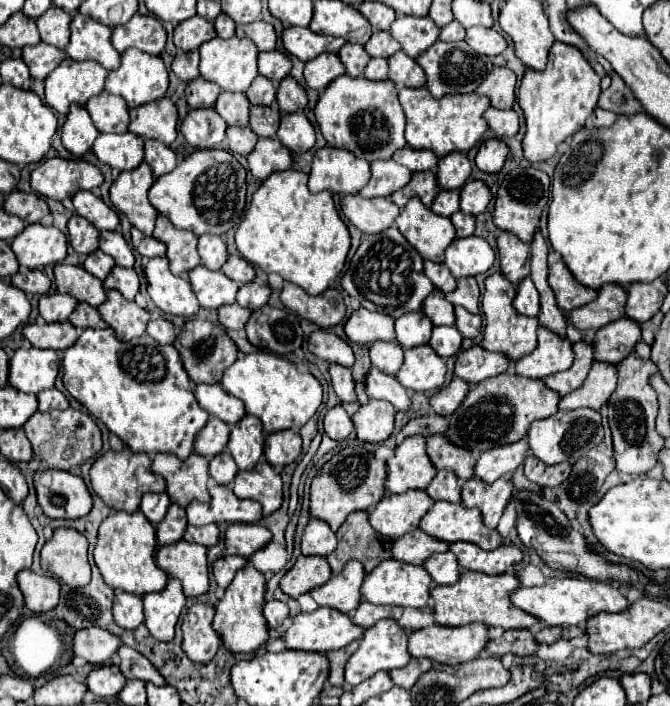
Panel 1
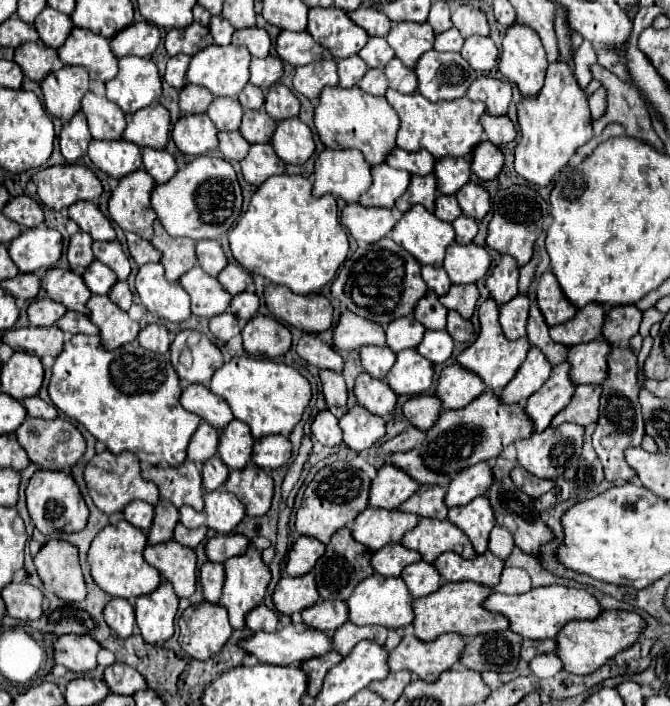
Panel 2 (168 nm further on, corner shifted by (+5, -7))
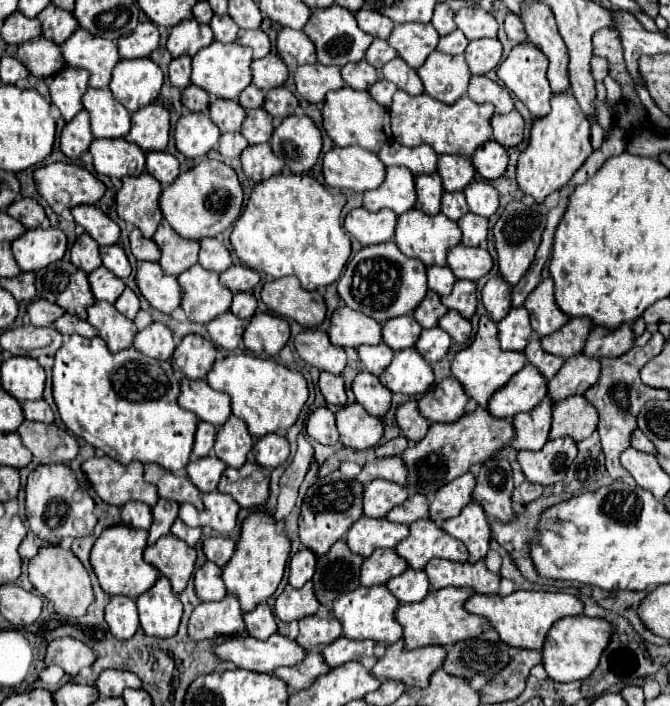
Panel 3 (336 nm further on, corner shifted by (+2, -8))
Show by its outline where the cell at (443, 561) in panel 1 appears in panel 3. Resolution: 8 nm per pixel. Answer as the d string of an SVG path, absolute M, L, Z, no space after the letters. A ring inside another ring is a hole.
M407 568L403 574L391 578L387 586L391 588L391 592L397 596L401 604L421 602L429 594L429 588L431 588L425 570L413 570L413 568Z

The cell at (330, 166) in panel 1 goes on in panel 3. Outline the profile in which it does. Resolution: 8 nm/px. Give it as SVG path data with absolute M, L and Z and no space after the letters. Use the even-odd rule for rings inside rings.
M335 146L323 156L323 176L329 190L367 192L379 188L385 166L377 154L359 146Z

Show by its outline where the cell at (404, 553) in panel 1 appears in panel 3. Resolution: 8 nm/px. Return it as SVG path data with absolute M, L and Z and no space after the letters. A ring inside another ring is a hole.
M393 548L375 550L369 558L365 558L361 568L361 584L373 586L373 584L385 584L389 578L399 576L407 568L407 560L397 556Z

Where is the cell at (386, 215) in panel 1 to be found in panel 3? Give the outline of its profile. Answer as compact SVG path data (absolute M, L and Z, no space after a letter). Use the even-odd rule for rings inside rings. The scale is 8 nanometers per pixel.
M355 208L345 216L345 230L355 236L363 246L381 244L393 240L397 224L397 214L389 208L379 212L369 212L365 208Z

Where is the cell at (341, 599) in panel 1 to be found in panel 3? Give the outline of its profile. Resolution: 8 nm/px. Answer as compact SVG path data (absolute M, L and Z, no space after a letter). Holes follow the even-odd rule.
M329 614L327 618L307 616L299 620L299 636L295 638L305 650L311 650L315 644L331 644L341 636L339 620Z

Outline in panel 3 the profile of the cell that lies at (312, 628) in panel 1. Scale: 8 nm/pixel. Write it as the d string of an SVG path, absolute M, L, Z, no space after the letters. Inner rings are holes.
M273 634L267 640L257 640L253 636L227 638L223 644L215 646L215 654L239 668L269 674L275 668L299 664L307 656L307 650L287 636Z

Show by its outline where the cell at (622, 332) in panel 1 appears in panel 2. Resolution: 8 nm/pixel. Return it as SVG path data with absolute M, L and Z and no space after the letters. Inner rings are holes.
M604 339L570 347L566 361L570 363L572 383L574 385L602 383L608 373L608 367L606 367L608 351L610 351L610 345Z

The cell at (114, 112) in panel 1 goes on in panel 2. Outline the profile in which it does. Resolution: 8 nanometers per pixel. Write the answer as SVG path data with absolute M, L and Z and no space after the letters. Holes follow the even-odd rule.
M86 93L82 99L82 113L88 119L88 127L94 139L120 139L126 127L124 113L116 103L108 101L106 97Z

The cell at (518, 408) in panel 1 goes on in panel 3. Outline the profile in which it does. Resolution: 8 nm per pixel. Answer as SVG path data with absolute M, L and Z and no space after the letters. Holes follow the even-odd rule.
M477 406L473 412L465 414L457 422L451 424L431 424L429 432L423 440L409 446L407 452L401 454L409 468L409 480L407 486L413 492L421 492L427 498L431 498L441 486L449 484L457 476L469 472L473 466L483 464L487 458L495 456L499 450L503 450L511 440L515 438L515 428L509 420L495 418L487 412L487 408Z

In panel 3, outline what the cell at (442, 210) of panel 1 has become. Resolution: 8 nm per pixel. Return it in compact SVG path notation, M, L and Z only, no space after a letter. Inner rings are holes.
M445 192L443 198L441 198L441 212L457 222L461 216L465 216L469 212L467 208L467 202L465 202L465 196L461 192Z

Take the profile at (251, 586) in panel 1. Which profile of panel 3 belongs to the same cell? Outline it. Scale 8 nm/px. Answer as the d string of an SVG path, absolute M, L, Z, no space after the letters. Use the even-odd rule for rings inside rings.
M255 512L251 514L241 528L241 538L237 542L237 550L229 564L223 568L223 582L227 588L227 594L233 594L239 598L241 612L251 612L261 600L267 600L279 586L283 578L283 568L289 558L291 542L283 534L277 534L275 520L269 514Z

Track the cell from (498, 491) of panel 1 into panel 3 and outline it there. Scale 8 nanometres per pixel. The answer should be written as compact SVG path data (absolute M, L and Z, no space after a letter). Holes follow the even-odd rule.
M469 502L459 516L449 518L441 524L449 536L461 540L469 550L469 562L477 562L487 556L489 540L491 540L491 524L483 514L483 506L477 502Z

